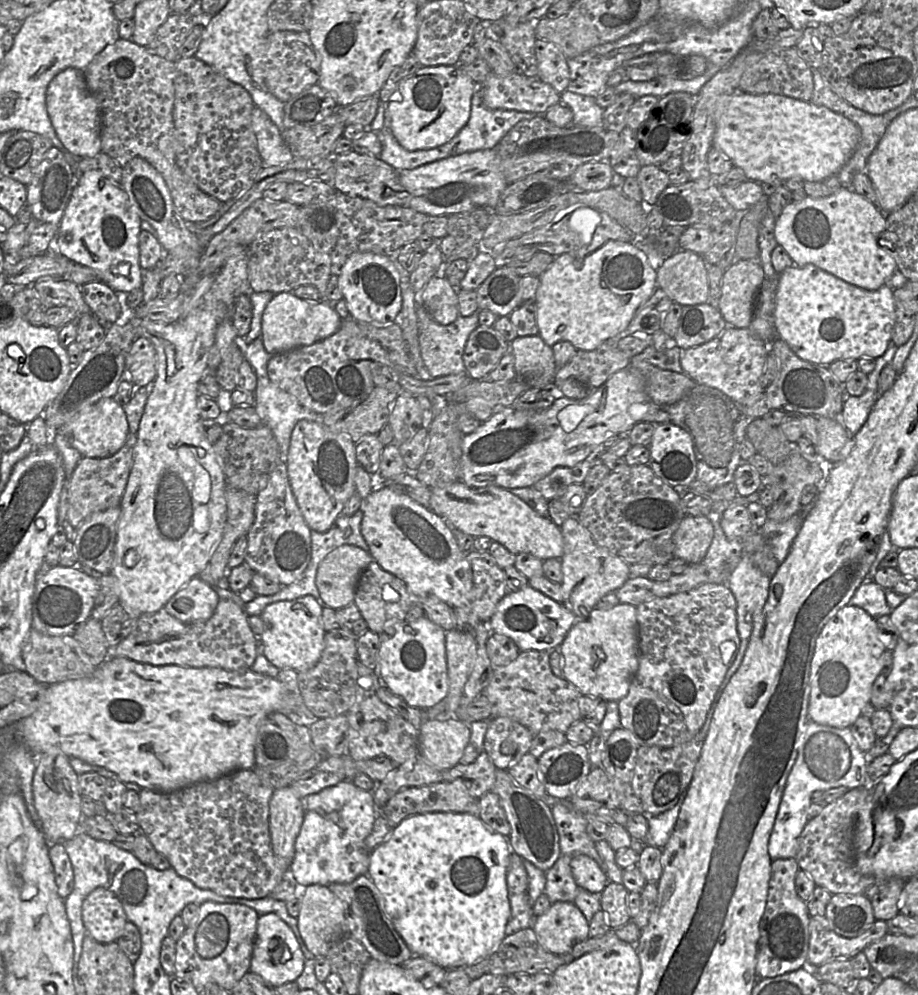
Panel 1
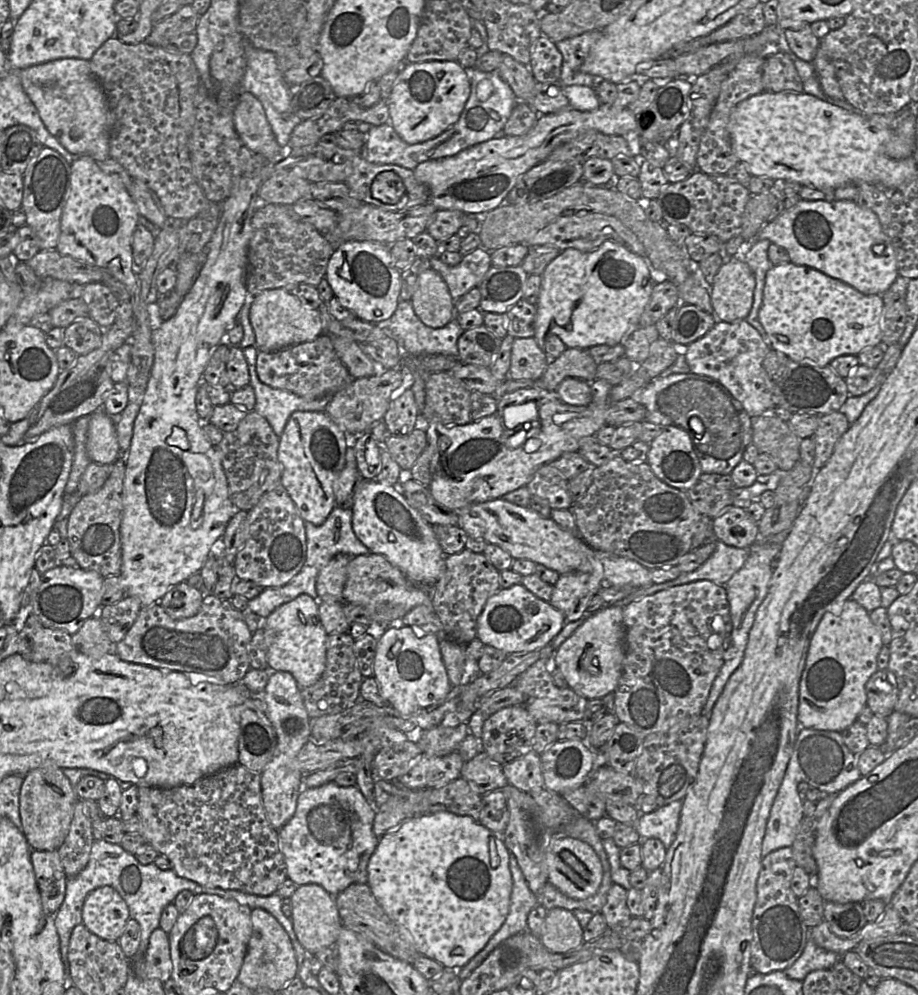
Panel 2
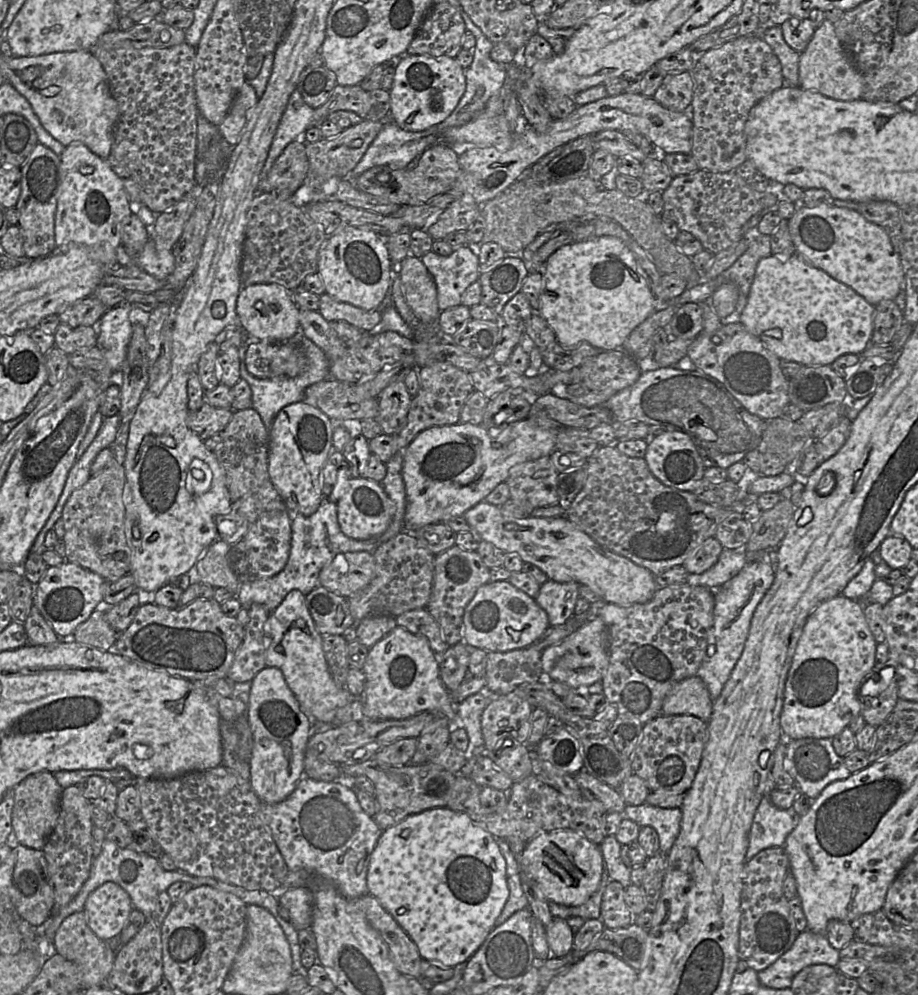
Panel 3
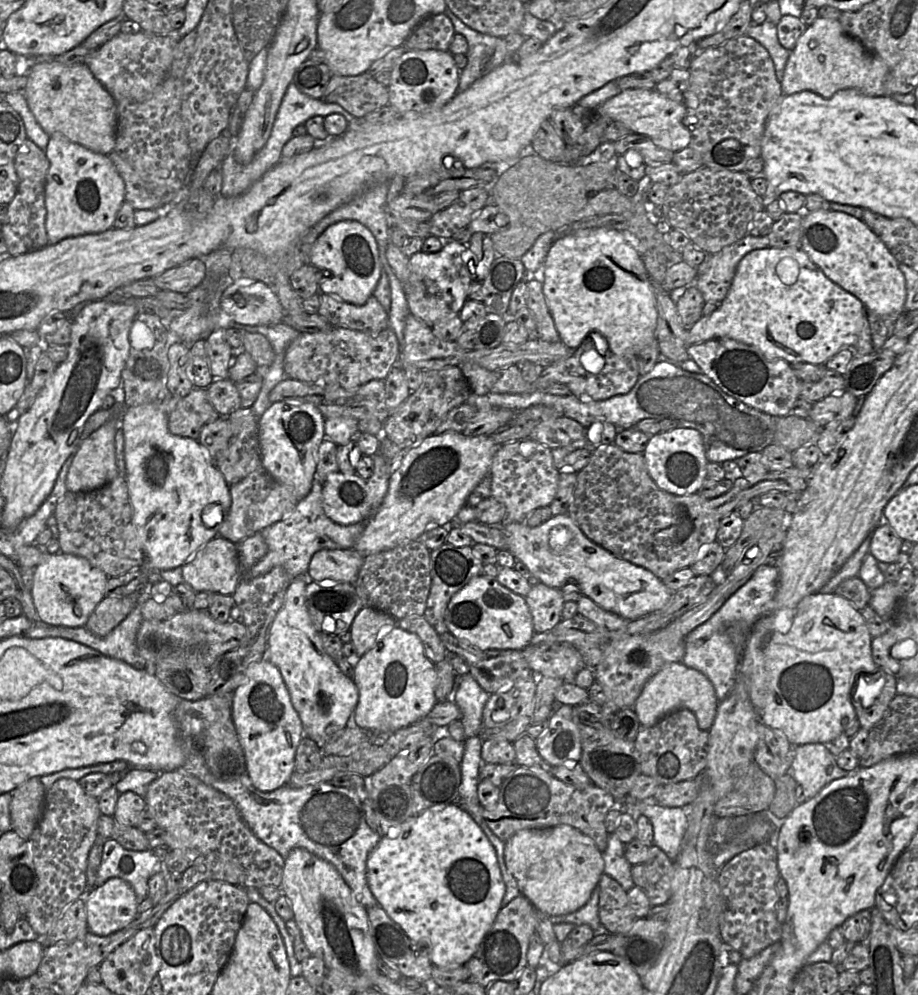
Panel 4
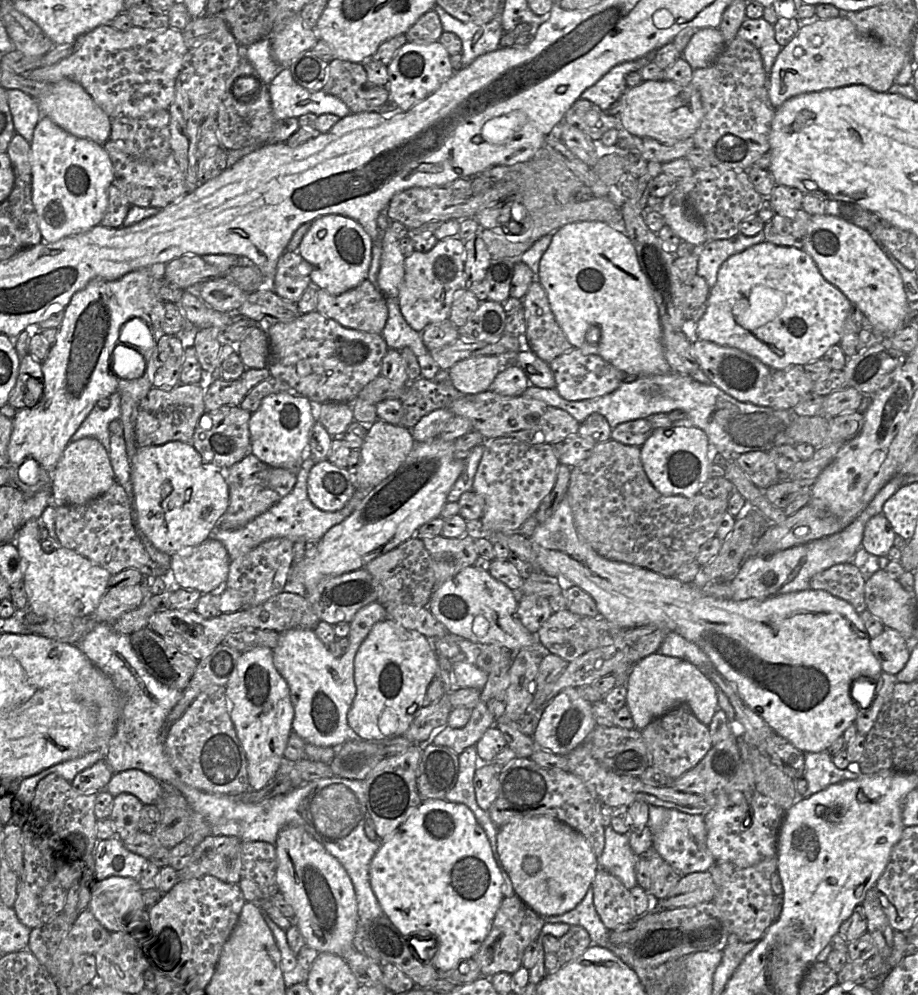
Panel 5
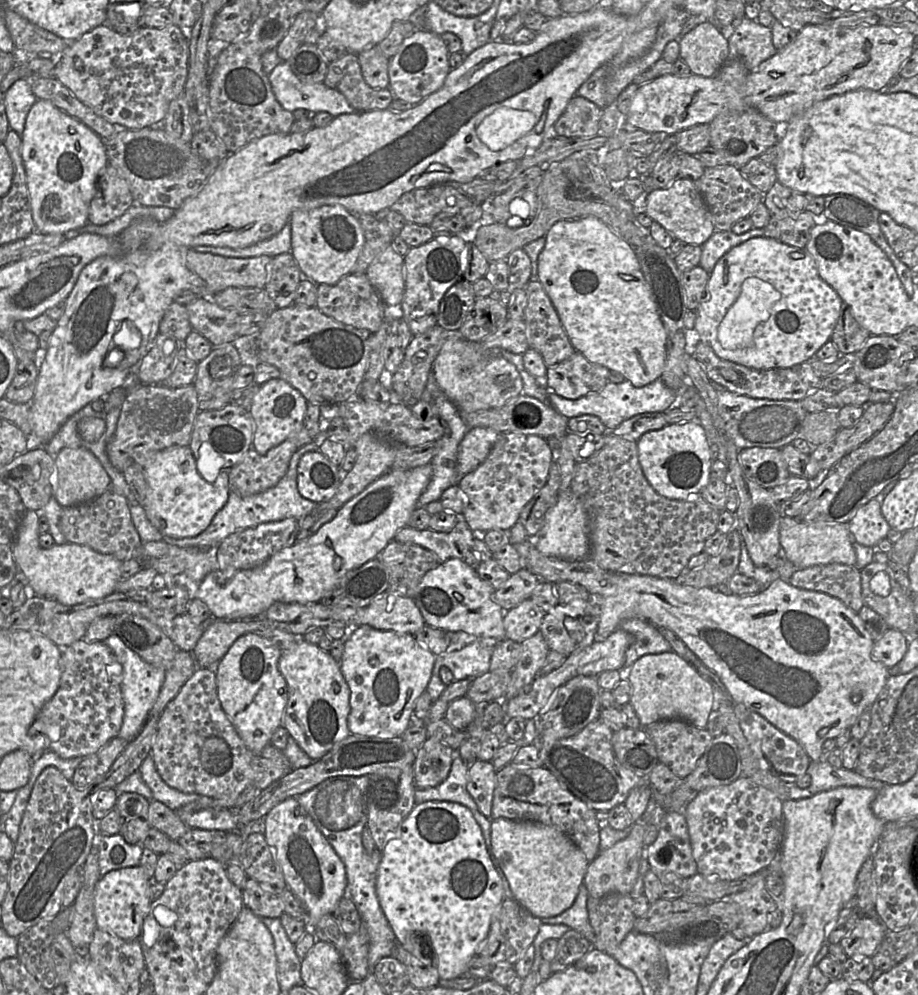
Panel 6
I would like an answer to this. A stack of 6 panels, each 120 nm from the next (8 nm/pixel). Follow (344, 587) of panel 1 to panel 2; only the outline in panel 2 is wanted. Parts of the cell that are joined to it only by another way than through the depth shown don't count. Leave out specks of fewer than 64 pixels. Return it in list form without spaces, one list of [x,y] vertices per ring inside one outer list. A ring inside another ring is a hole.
[[[337,554],[322,568],[316,580],[319,598],[326,602],[344,602],[347,568],[354,555]]]

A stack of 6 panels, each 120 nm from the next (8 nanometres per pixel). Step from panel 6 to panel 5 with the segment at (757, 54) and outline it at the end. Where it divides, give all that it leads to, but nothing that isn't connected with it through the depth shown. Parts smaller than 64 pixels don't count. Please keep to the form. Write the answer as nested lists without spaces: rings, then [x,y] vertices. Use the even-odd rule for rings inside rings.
[[[746,18],[737,32],[737,37],[752,43],[758,49],[764,69],[769,75],[782,49],[782,46],[775,40],[774,26],[763,18]]]

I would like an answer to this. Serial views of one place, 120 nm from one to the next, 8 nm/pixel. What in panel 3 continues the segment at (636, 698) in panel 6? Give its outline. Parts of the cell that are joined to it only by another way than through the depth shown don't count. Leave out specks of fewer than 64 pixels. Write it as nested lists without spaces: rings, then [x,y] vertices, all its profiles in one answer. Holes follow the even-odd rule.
[[[691,676],[677,683],[665,697],[661,715],[692,715],[709,722],[714,701],[704,681]]]

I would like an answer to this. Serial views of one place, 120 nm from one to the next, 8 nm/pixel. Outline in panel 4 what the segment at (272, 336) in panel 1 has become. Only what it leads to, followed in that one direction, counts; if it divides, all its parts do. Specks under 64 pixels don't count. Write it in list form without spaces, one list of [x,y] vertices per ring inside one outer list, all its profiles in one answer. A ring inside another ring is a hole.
[[[252,279],[229,284],[221,294],[219,305],[227,317],[242,325],[276,325],[282,323],[285,316],[272,288]]]

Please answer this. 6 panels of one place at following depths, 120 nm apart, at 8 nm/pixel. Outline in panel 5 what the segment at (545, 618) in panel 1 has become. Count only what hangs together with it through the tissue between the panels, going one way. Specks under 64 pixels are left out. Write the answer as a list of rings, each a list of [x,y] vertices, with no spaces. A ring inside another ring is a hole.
[[[469,566],[434,590],[427,608],[451,634],[473,643],[499,645],[508,649],[513,644],[531,647],[538,643],[538,637],[530,633],[516,617],[518,605],[518,597],[505,584],[494,579],[488,571]]]

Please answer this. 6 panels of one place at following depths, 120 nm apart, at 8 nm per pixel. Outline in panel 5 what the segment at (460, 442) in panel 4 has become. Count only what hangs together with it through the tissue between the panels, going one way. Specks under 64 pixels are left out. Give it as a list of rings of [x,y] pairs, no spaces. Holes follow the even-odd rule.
[[[435,437],[431,441],[415,442],[404,462],[388,477],[375,486],[356,509],[341,523],[330,528],[317,542],[317,553],[291,566],[285,592],[305,596],[323,580],[364,568],[372,560],[396,548],[413,537],[417,530],[432,519],[440,517],[447,496],[464,469],[469,451],[457,451],[452,441]]]

